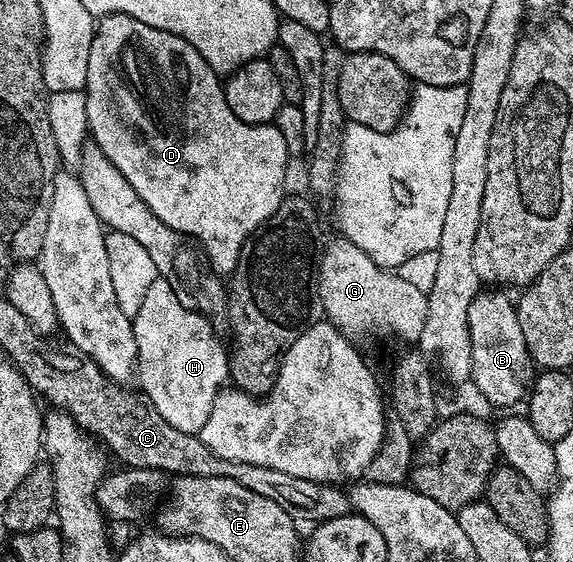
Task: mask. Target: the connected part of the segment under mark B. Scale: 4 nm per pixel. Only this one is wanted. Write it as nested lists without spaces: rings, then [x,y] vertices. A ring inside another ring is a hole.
[[[485,289],[469,305],[468,329],[472,339],[471,381],[493,405],[509,407],[528,394],[535,367],[523,336],[516,304],[499,289]]]

